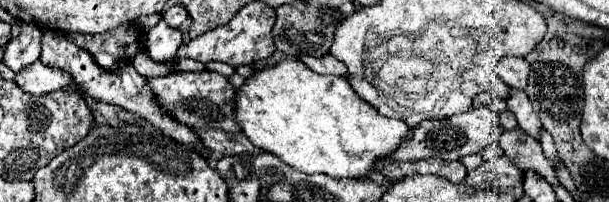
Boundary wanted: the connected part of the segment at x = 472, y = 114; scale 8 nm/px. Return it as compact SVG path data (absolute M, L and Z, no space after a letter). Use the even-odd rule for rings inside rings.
M472 107L466 113L452 115L446 119L428 119L422 121L418 127L412 129L412 139L402 143L398 151L394 151L394 161L418 161L428 157L438 157L444 161L456 161L466 155L478 153L486 145L494 143L502 135L502 123L498 119L498 113L494 113L490 107Z

